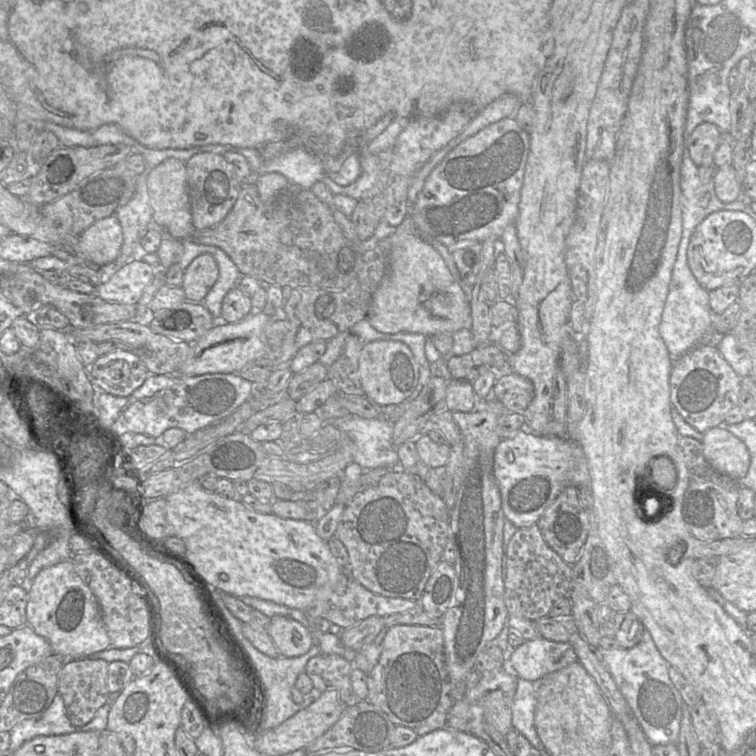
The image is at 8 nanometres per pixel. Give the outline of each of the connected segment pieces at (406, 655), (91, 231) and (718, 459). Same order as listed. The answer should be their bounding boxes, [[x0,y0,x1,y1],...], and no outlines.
[[366,625,455,736],[76,215,123,267],[703,427,751,480]]

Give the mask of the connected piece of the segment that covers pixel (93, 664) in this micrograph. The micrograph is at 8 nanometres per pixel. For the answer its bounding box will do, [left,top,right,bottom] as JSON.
[58,659,109,729]

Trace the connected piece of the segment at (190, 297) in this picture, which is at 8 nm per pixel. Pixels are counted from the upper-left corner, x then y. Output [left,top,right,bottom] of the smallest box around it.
[182,253,219,302]

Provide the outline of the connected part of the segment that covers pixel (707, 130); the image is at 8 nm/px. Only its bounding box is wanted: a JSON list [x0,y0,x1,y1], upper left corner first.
[686,123,721,166]

